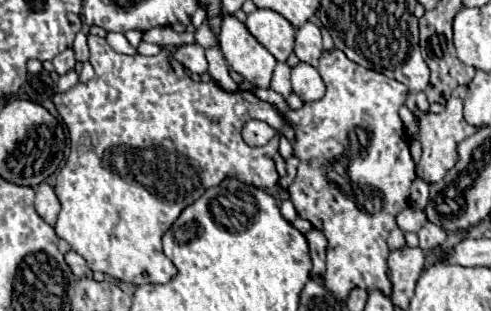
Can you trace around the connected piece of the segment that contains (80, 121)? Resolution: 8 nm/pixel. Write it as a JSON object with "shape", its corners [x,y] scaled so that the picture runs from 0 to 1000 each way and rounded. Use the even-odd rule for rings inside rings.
{"shape":[[[179,113],[179,151],[196,254],[163,267],[138,299],[110,305],[114,357],[138,402],[147,479],[134,531],[114,563],[110,614],[126,678],[110,736],[122,768],[138,775],[171,826],[183,871],[204,871],[269,916],[330,916],[363,878],[354,846],[330,814],[330,756],[363,704],[371,672],[460,569],[481,569],[530,608],[554,608],[566,588],[554,492],[566,486],[570,421],[582,395],[550,331],[530,325],[509,293],[460,299],[440,267],[391,260],[375,228],[354,215],[358,203],[342,158],[330,158],[314,183],[289,183],[281,170],[244,177],[228,164],[216,125],[191,113]],[[509,383],[542,389],[562,415],[550,466],[505,473],[493,453],[489,415]]]}

